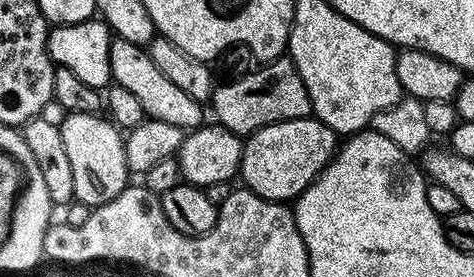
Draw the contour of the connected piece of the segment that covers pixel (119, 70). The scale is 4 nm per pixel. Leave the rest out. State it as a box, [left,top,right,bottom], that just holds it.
[109,36,206,131]

